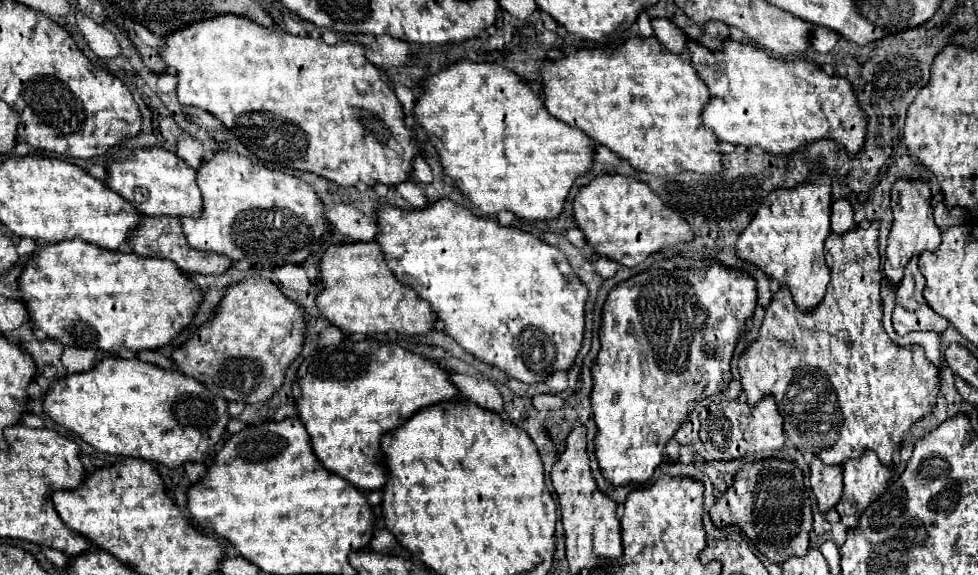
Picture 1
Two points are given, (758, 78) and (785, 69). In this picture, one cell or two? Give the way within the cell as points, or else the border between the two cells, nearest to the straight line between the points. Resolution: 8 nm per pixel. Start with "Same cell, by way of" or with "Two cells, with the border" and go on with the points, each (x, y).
Same cell, by way of (772, 77)

